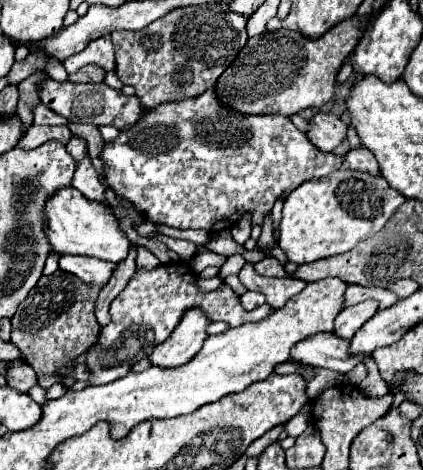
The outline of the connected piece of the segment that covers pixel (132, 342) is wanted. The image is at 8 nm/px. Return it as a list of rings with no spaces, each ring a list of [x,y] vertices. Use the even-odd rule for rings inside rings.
[[[158,265],[156,269],[138,269],[126,289],[112,301],[110,323],[102,327],[98,341],[86,351],[86,365],[90,371],[88,385],[106,385],[114,379],[120,379],[132,371],[132,365],[140,359],[146,359],[158,343],[168,339],[172,329],[178,325],[182,313],[190,307],[208,307],[212,321],[226,321],[230,327],[238,327],[248,321],[266,319],[274,307],[262,305],[254,311],[244,311],[240,297],[228,287],[220,285],[216,291],[202,293],[194,287],[194,275],[186,265]]]

